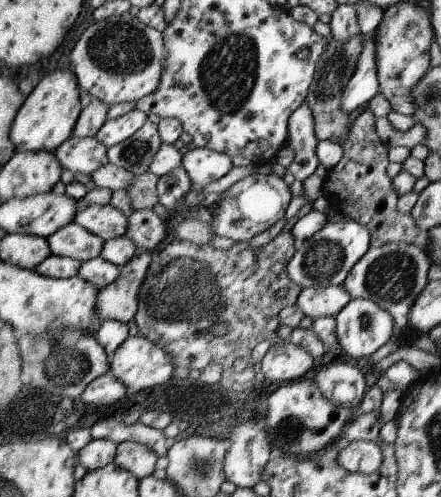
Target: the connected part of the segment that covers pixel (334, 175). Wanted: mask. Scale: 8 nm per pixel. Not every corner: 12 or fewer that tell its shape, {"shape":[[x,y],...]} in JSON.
{"shape":[[368,106],[323,179],[322,196],[370,231],[371,247],[413,244]]}

